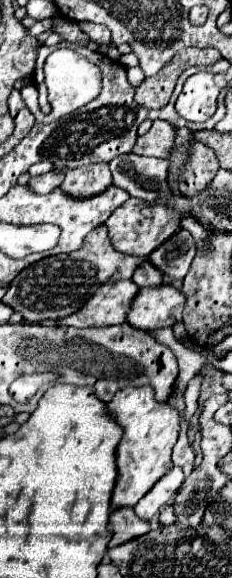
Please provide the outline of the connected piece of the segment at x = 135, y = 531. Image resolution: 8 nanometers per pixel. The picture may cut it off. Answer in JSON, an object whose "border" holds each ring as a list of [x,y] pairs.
{"border":[[[119,508],[119,510],[115,510],[111,514],[111,518],[109,518],[109,530],[113,532],[113,538],[111,538],[109,546],[123,544],[125,540],[133,540],[139,534],[147,534],[151,530],[149,522],[143,522],[133,512],[135,512],[133,508]]]}

